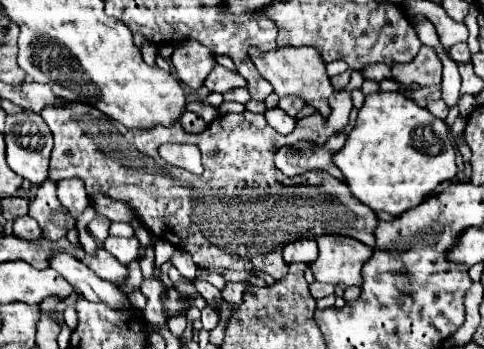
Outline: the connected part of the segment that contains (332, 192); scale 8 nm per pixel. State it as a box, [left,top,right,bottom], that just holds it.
[41,101,379,279]

